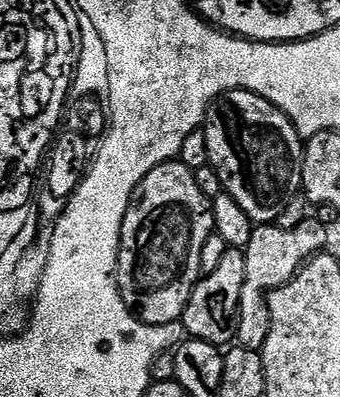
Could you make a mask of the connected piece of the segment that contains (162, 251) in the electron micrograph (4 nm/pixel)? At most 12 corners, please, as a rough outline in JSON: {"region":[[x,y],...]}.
{"region":[[175,159],[122,221],[118,289],[146,325],[182,320],[214,233]]}

